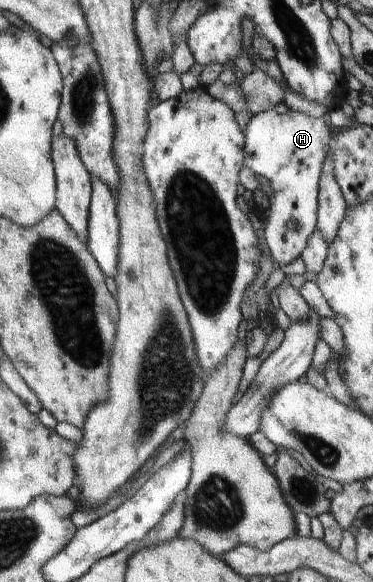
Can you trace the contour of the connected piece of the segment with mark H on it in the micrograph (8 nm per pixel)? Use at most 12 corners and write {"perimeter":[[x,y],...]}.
{"perimeter":[[259,112],[244,166],[269,195],[264,247],[293,263],[317,229],[325,117]]}

